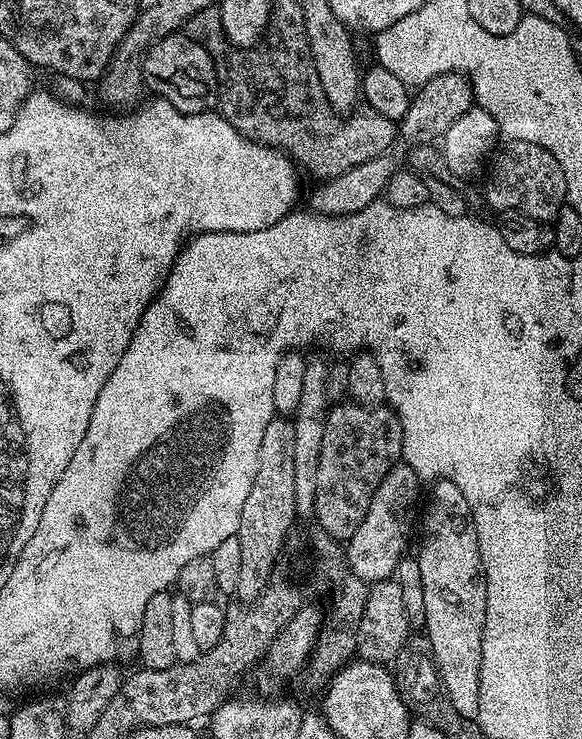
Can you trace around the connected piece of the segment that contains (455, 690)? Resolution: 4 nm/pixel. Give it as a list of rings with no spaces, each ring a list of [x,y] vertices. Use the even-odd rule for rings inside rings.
[[[438,480],[431,486],[424,517],[418,520],[420,552],[415,553],[418,570],[422,570],[422,594],[426,598],[424,628],[454,710],[458,710],[462,718],[475,720],[486,618],[486,582],[478,550],[478,530],[470,506],[466,506],[466,498],[462,498],[462,490],[458,490],[454,482]]]

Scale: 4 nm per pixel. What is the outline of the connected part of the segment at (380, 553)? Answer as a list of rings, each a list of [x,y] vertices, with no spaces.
[[[397,462],[382,478],[378,490],[374,490],[374,498],[370,498],[370,506],[366,516],[354,530],[354,534],[346,542],[346,559],[348,571],[353,576],[367,582],[389,579],[395,573],[398,562],[409,551],[408,535],[414,532],[414,516],[416,499],[420,496],[421,477],[416,475],[409,464]]]

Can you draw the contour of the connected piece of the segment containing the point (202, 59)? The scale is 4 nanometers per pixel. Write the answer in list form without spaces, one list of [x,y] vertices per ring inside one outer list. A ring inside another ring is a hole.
[[[173,34],[162,38],[158,42],[149,44],[148,51],[144,54],[144,82],[149,89],[153,88],[153,93],[158,94],[159,99],[169,100],[174,107],[180,112],[189,112],[190,114],[198,114],[199,112],[209,111],[217,103],[218,100],[218,89],[216,87],[216,64],[210,58],[208,51],[202,46],[198,46],[198,42],[194,42],[190,37],[183,34]]]

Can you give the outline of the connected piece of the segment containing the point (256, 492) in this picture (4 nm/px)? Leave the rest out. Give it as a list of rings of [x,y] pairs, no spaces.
[[[274,418],[262,434],[262,450],[258,450],[258,474],[254,474],[254,486],[250,486],[250,494],[242,505],[240,528],[236,532],[236,537],[242,542],[242,570],[238,574],[237,597],[255,598],[262,594],[276,559],[284,550],[284,539],[293,531],[297,520],[294,502],[294,426],[291,419]]]

